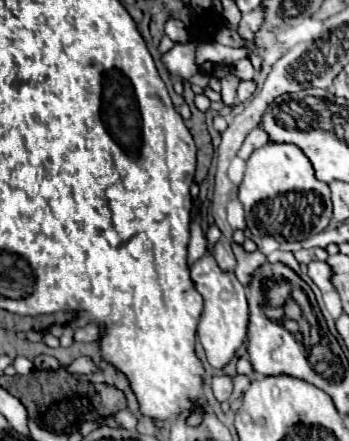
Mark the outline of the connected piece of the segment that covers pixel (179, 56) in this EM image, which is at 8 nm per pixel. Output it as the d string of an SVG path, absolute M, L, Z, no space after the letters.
M191 33L187 45L177 43L169 53L165 53L163 65L167 67L169 73L179 75L183 79L189 79L197 71L203 71L203 73L211 71L211 63L205 63L203 67L195 65L195 33Z

